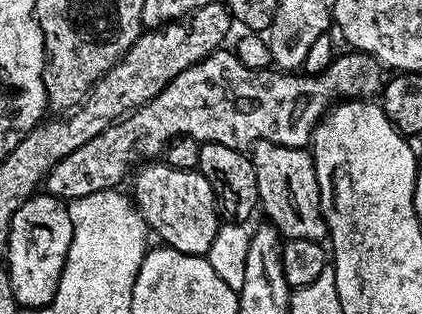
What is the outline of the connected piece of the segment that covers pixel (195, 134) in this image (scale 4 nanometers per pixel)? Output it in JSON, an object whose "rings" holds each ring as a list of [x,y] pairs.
{"rings":[[[226,50],[213,51],[208,57],[193,63],[188,69],[184,69],[184,73],[177,75],[152,101],[137,107],[126,118],[104,129],[104,133],[92,137],[88,145],[80,145],[76,153],[68,153],[68,157],[61,159],[46,176],[45,194],[54,195],[63,201],[73,201],[80,197],[88,197],[97,191],[117,188],[118,182],[126,174],[127,178],[135,165],[161,156],[173,139],[180,139],[184,135],[197,139],[199,144],[219,143],[239,149],[253,148],[256,143],[279,143],[285,147],[306,149],[311,146],[315,127],[322,122],[331,107],[339,101],[373,100],[384,86],[382,64],[376,62],[371,55],[365,55],[363,51],[347,50],[347,55],[339,54],[330,63],[328,70],[318,75],[308,75],[277,69],[248,68],[241,63],[233,50]]]}

